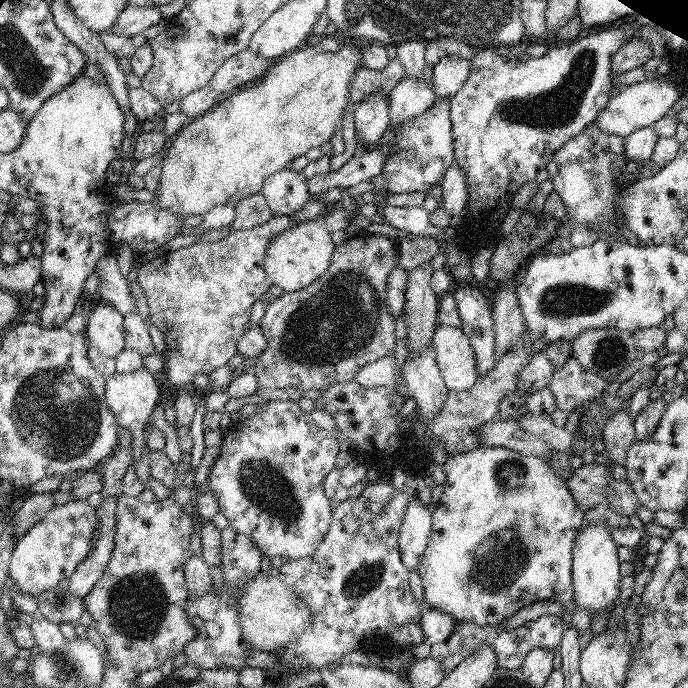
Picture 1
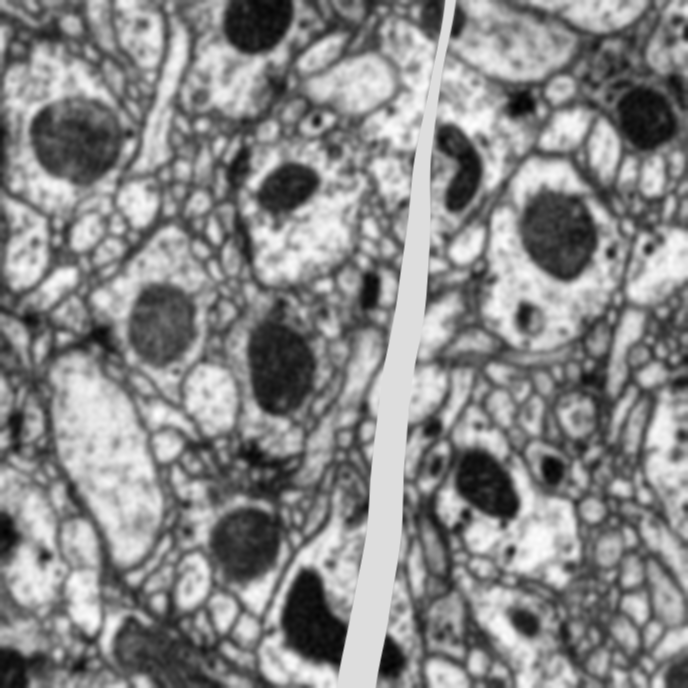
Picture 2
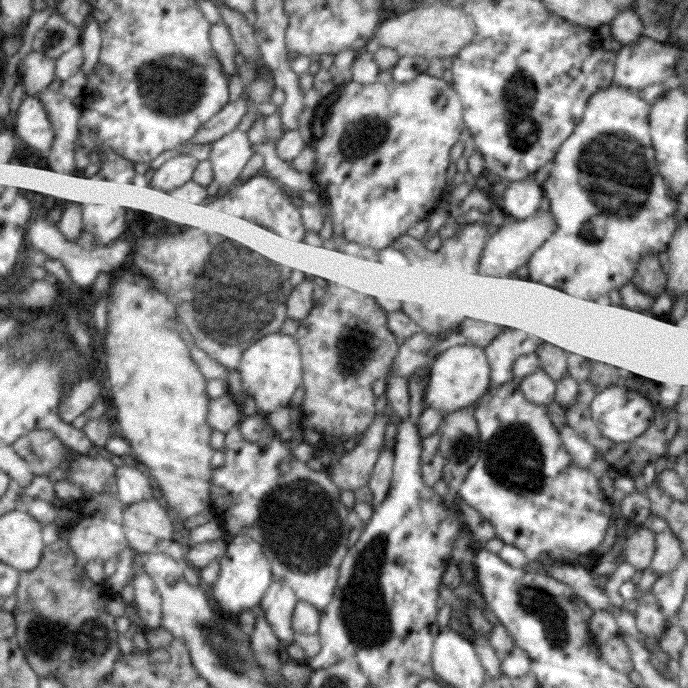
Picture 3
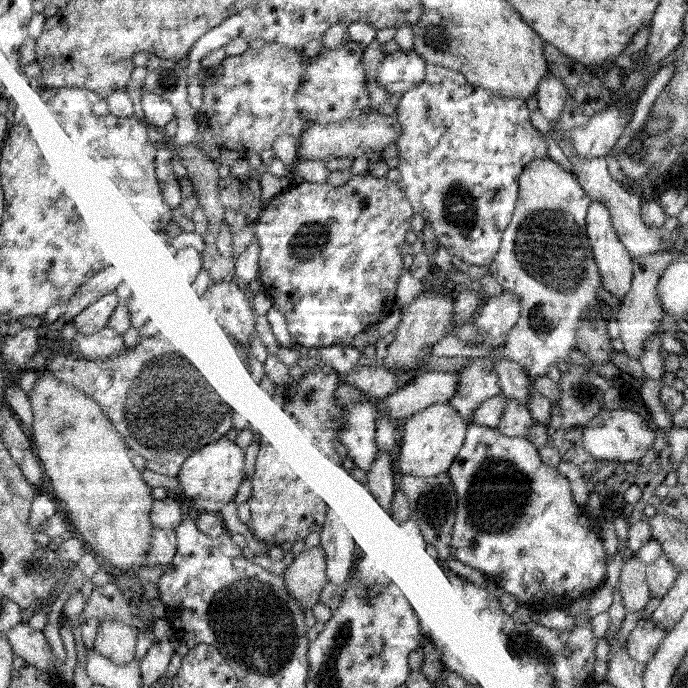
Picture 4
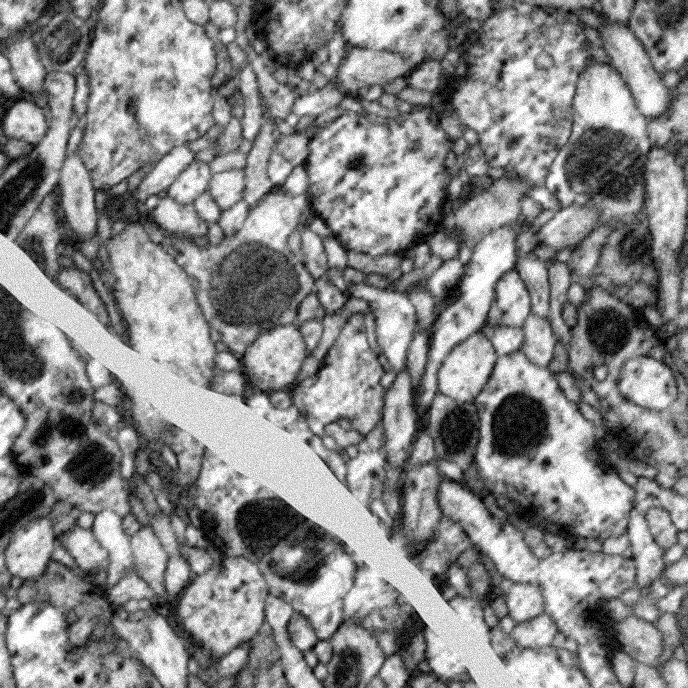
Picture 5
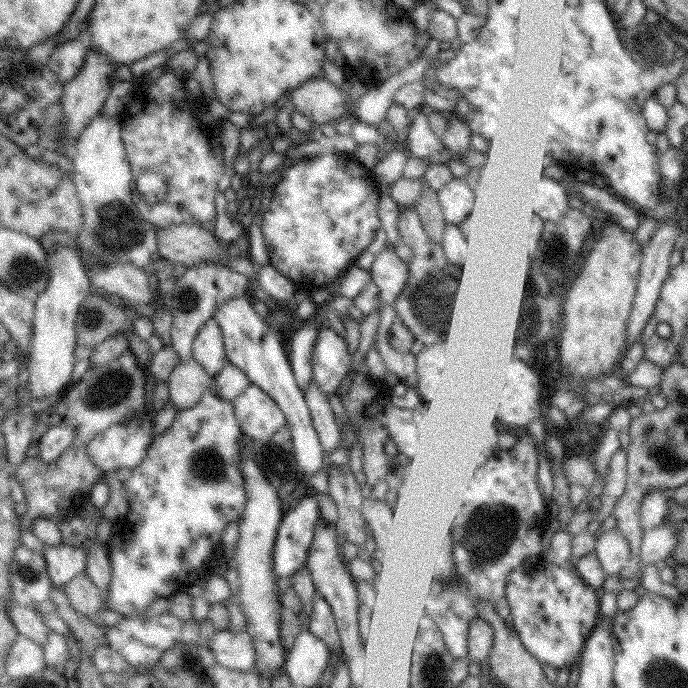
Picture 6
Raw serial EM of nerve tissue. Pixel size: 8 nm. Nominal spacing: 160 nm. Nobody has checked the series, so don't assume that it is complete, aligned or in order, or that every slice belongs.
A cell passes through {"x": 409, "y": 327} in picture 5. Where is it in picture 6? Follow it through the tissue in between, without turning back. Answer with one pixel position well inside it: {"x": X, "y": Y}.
{"x": 330, "y": 363}

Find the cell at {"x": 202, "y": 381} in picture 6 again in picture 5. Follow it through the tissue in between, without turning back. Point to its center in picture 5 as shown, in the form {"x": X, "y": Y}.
{"x": 539, "y": 343}

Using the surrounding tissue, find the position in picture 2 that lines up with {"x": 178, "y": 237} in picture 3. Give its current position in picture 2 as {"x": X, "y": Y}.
{"x": 100, "y": 278}

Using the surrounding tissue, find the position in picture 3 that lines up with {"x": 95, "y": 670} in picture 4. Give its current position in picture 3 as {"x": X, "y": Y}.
{"x": 124, "y": 560}

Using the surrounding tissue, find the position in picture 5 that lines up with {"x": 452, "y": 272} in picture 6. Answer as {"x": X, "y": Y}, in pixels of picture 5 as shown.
{"x": 241, "y": 262}

